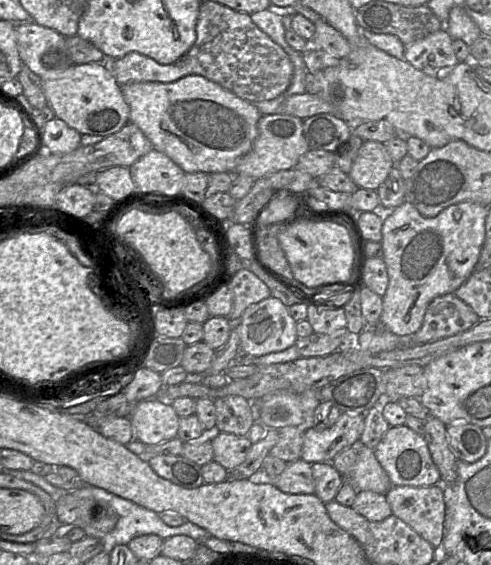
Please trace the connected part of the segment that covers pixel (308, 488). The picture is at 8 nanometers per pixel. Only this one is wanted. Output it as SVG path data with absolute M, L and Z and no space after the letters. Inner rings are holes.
M301 458L286 463L283 472L272 482L284 493L288 494L314 494L315 482L312 475L311 464Z

